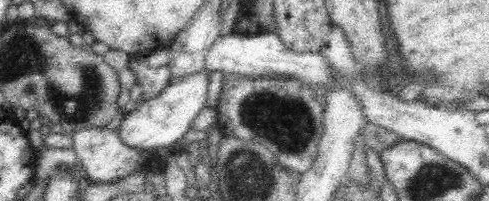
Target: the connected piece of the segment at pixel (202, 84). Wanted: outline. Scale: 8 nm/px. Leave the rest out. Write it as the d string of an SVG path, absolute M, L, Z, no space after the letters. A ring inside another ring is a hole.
M205 67L200 71L172 78L170 85L164 91L148 101L137 105L120 124L120 138L131 147L137 148L144 154L153 152L156 148L173 148L178 145L187 131L191 131L194 119L202 109L206 109L208 99L208 85L210 85L209 69Z

